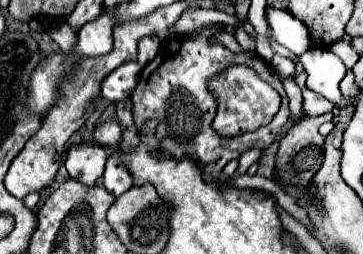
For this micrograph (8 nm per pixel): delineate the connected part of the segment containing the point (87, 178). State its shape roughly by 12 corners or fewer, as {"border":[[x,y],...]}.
{"border":[[93,142],[69,148],[69,176],[91,186],[103,176],[107,152]]}

